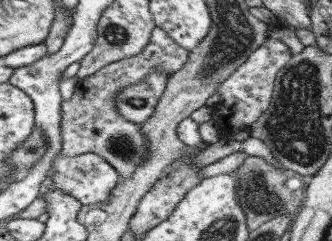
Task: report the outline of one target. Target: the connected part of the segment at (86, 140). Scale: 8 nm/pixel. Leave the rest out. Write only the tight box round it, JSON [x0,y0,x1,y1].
[61,27,190,178]

